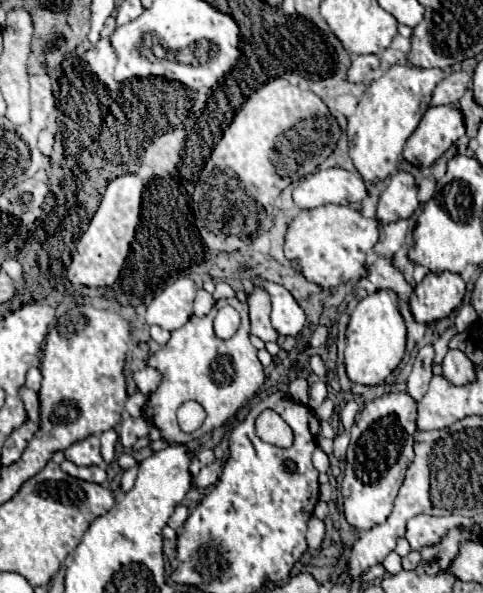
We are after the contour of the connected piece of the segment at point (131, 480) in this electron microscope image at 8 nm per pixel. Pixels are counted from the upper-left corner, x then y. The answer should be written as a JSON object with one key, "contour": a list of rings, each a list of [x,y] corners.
{"contour":[[[137,462],[137,464],[133,468],[126,470],[123,473],[120,482],[121,492],[126,493],[129,490],[131,490],[131,488],[134,486],[135,480],[137,478],[138,466],[139,466],[139,462]]]}

